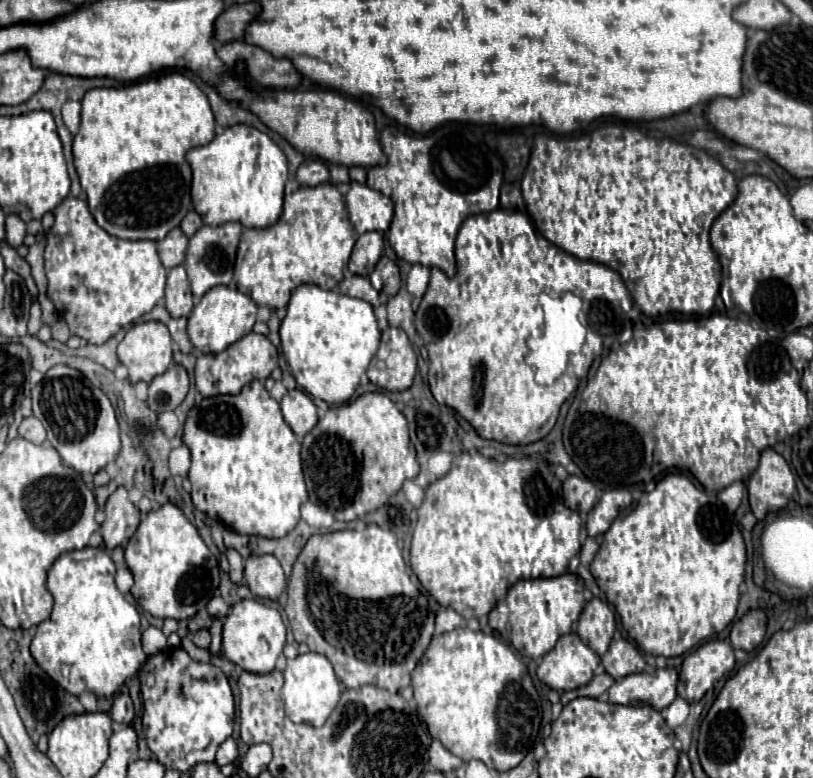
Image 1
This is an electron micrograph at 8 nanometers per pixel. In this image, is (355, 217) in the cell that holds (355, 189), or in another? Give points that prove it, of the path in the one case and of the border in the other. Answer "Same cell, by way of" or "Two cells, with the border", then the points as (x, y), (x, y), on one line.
Same cell, by way of (353, 203)

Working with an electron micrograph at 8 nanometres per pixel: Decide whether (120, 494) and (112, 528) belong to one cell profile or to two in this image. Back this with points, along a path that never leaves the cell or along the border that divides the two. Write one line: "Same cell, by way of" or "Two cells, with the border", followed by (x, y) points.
Same cell, by way of (114, 517)

